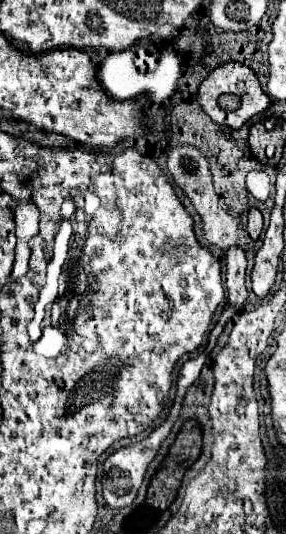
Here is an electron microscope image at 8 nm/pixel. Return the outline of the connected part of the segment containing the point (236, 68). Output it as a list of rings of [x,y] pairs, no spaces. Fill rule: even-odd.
[[[225,63],[215,67],[199,85],[197,91],[197,103],[203,107],[203,111],[219,125],[227,125],[231,129],[239,129],[247,119],[251,119],[257,113],[263,113],[269,107],[269,97],[261,91],[257,75],[243,63]]]

